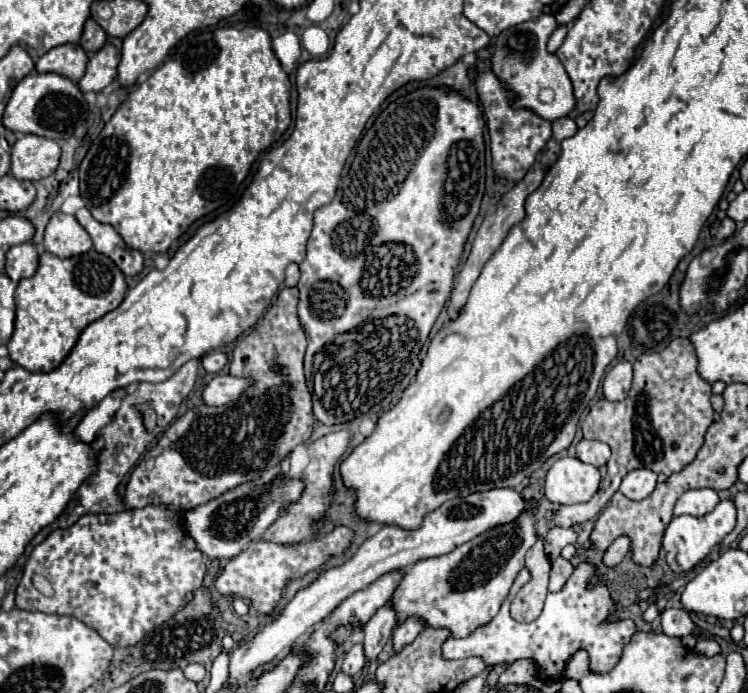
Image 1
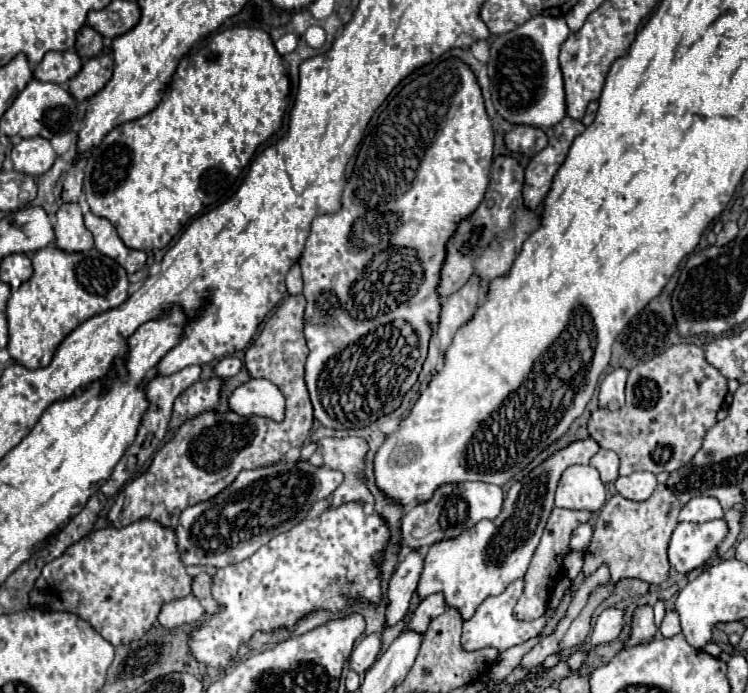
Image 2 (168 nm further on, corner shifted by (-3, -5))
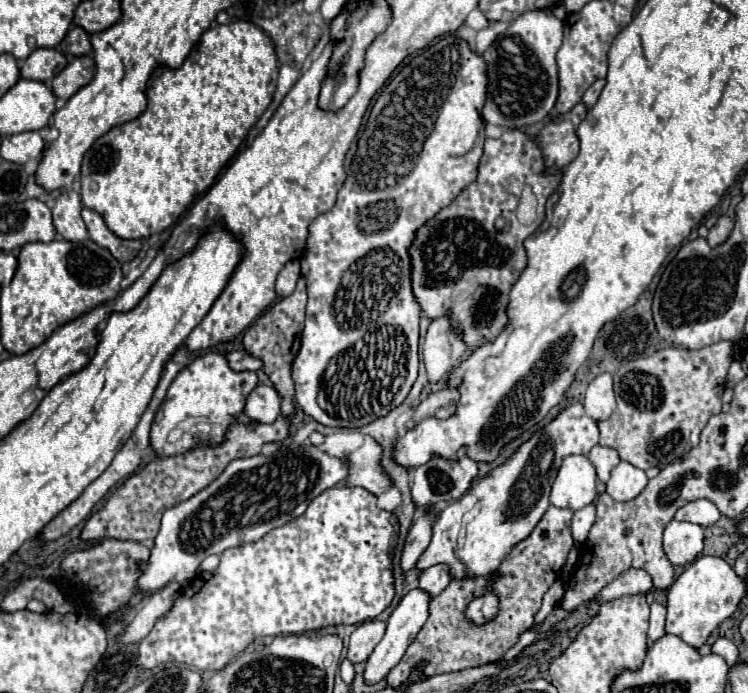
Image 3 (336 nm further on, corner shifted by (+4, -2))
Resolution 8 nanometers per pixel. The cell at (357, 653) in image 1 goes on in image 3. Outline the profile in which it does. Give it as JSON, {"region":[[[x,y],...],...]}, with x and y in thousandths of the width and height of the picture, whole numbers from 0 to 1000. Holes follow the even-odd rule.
{"region":[[[489,895],[484,898],[468,918],[468,932],[465,932],[465,952],[471,958],[476,955],[489,955],[503,929],[511,924],[516,909],[516,898],[511,895]]]}

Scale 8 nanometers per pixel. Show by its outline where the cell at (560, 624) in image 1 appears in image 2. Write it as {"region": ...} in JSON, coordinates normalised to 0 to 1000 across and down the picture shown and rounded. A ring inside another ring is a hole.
{"region":[[[691,835],[691,838],[686,838],[670,859],[654,861],[654,864],[648,864],[648,870],[643,870],[643,876],[638,879],[638,885],[632,887],[632,893],[627,893],[627,896],[619,899],[616,931],[619,931],[622,939],[640,939],[640,937],[648,937],[648,934],[659,934],[659,937],[664,937],[664,939],[670,942],[670,939],[678,939],[678,937],[683,937],[683,934],[689,934],[689,931],[702,928],[702,925],[710,922],[710,919],[723,916],[723,911],[726,911],[729,899],[734,896],[739,879],[734,876],[731,885],[723,890],[723,896],[710,896],[710,899],[705,899],[705,896],[691,896],[691,893],[686,890],[686,876],[689,876],[691,864],[697,861],[699,847],[702,847],[702,838],[699,838],[699,835]]]}

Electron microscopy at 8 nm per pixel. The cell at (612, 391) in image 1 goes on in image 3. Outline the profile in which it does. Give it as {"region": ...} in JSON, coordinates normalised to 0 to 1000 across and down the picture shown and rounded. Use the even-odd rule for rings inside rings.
{"region":[[[802,540],[797,543],[783,563],[781,589],[789,603],[797,609],[813,606],[824,589],[824,574],[818,563],[818,540]]]}

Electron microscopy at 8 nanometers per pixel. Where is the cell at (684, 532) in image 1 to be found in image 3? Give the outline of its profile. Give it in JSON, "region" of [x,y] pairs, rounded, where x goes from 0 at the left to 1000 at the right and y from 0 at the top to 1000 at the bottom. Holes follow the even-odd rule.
{"region":[[[898,750],[888,765],[888,797],[901,817],[925,811],[939,797],[941,762],[922,753]]]}

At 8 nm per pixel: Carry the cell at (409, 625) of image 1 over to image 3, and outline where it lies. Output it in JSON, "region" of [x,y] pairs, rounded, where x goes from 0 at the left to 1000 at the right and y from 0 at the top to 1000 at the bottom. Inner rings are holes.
{"region":[[[580,814],[564,825],[561,848],[570,848],[570,854],[575,854],[575,860],[583,860],[586,854],[591,854],[599,846],[602,837],[604,837],[602,820],[596,814]]]}

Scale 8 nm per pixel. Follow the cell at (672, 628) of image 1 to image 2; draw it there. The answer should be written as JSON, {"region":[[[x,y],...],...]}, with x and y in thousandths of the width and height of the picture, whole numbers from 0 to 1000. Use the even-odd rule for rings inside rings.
{"region":[[[892,882],[886,899],[884,899],[884,913],[886,919],[902,919],[905,913],[910,913],[910,902],[908,902],[908,887],[902,882]]]}

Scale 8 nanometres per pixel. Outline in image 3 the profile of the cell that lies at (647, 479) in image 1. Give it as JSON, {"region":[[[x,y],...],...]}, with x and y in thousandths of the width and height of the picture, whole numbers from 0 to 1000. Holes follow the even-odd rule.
{"region":[[[829,667],[821,678],[818,687],[810,698],[810,710],[826,722],[826,724],[837,724],[850,719],[866,698],[866,690],[861,684],[861,678],[840,670],[840,667]]]}

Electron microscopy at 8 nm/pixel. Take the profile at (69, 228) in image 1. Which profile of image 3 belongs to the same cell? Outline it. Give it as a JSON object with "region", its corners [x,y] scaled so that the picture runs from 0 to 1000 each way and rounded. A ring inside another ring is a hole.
{"region":[[[86,274],[75,297],[70,300],[75,335],[86,346],[112,346],[118,341],[118,332],[107,306],[110,306],[107,280],[102,274]]]}

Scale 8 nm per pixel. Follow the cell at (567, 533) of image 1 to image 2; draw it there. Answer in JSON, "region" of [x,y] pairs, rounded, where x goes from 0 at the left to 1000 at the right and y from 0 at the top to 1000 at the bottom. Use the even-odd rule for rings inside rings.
{"region":[[[785,755],[774,758],[766,766],[766,772],[763,772],[761,792],[766,792],[766,795],[782,795],[785,786],[787,786],[787,781],[790,781],[790,769],[793,769],[793,760],[790,758],[785,758]]]}

